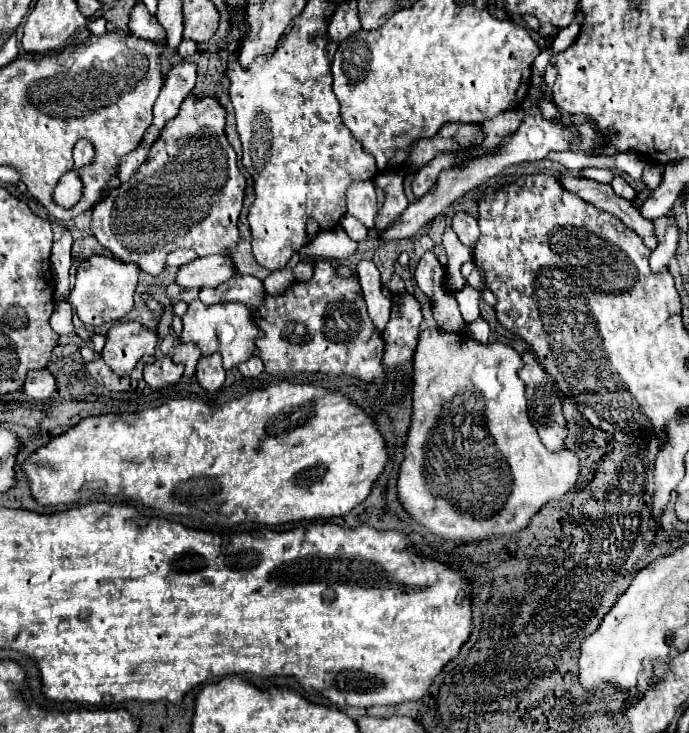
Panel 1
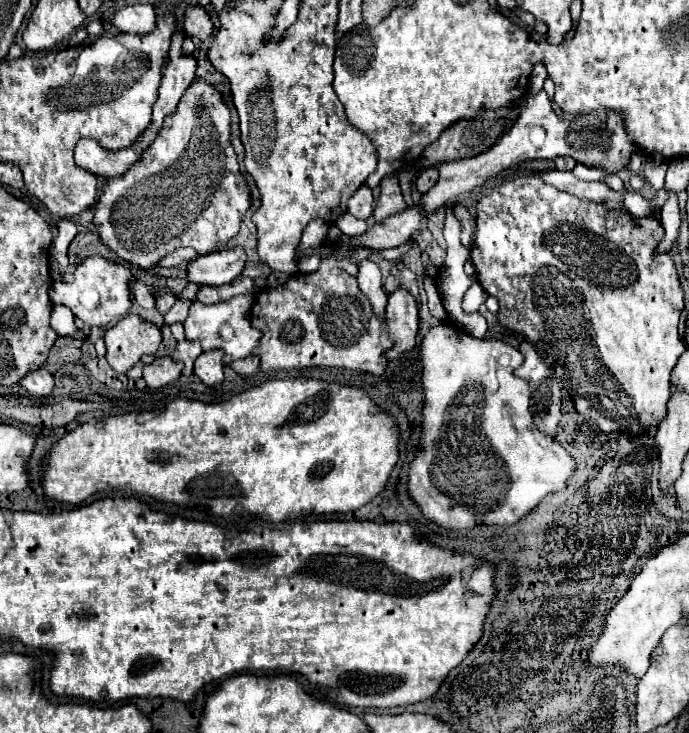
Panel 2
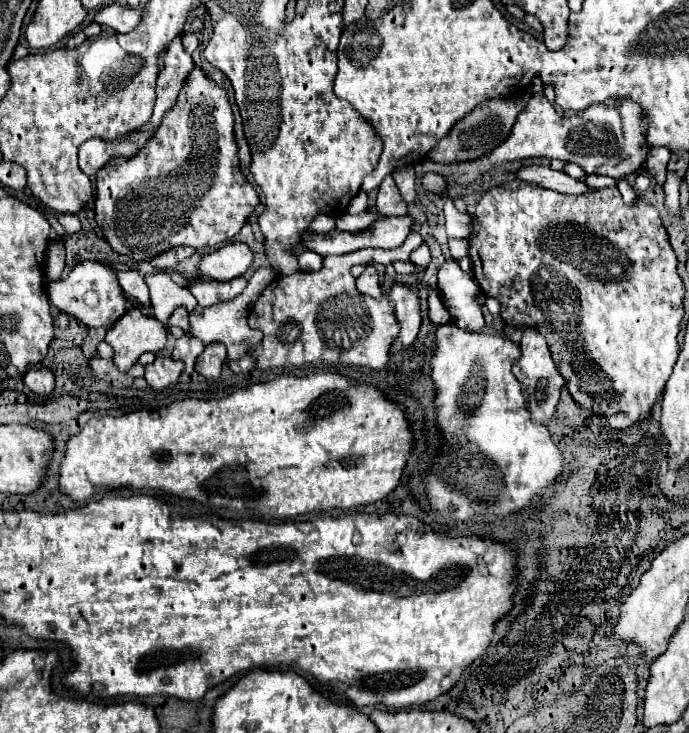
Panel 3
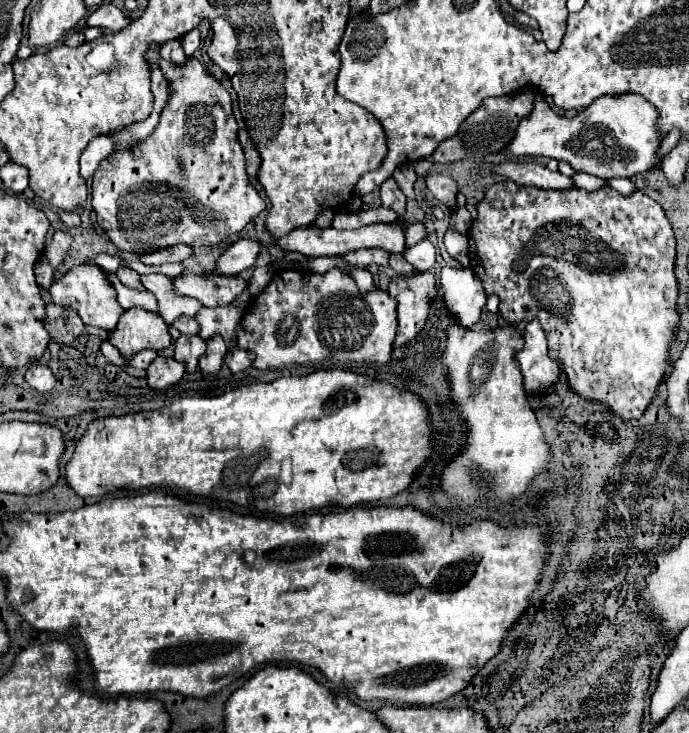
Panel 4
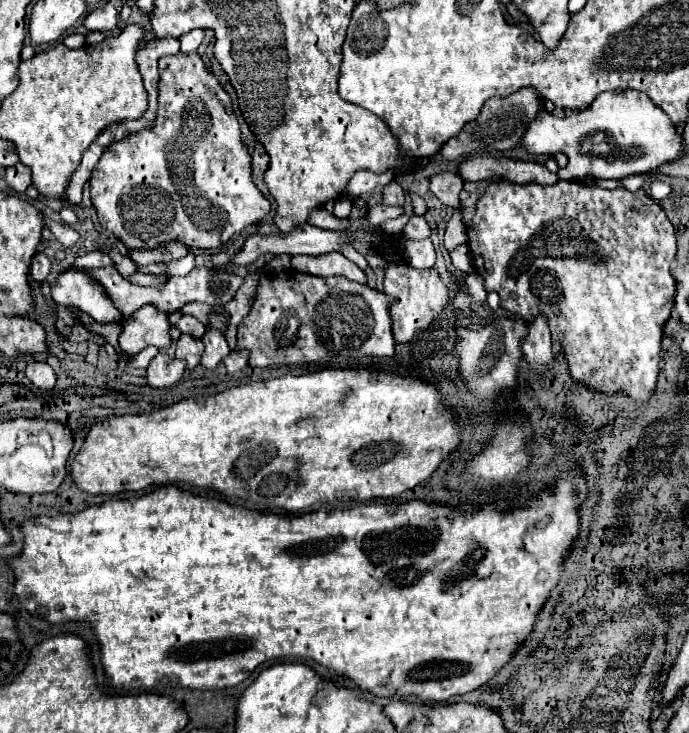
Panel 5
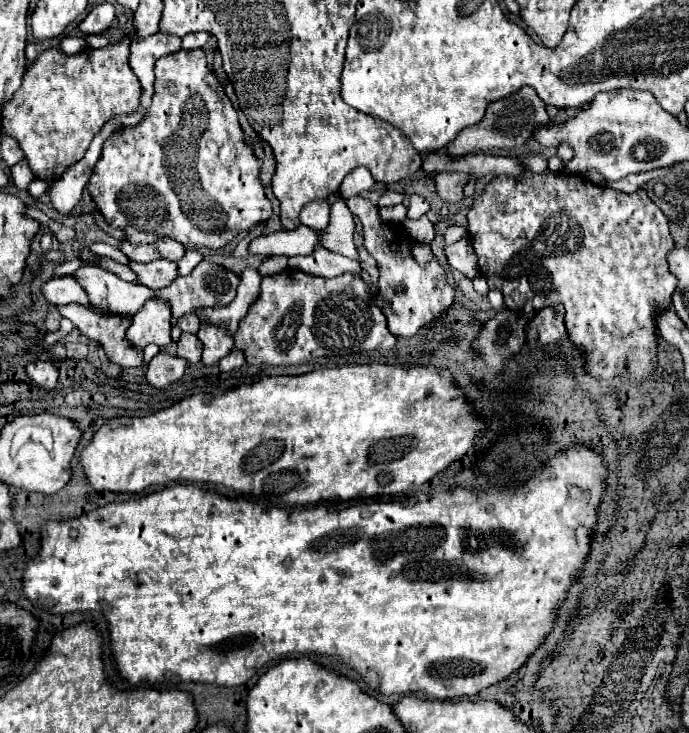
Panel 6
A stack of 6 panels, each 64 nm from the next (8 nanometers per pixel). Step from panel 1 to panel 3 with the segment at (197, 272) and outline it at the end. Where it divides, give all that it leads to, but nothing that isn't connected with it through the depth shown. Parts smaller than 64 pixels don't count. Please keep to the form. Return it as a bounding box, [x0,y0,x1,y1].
[198,244,252,282]

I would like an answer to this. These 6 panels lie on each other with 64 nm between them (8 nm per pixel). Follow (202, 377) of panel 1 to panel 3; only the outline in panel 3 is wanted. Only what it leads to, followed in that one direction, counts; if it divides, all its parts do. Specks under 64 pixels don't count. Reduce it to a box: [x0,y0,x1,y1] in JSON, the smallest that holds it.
[196,342,226,382]

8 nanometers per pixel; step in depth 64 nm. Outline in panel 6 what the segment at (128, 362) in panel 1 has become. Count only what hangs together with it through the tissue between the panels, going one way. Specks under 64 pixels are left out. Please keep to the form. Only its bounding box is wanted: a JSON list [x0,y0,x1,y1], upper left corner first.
[126,300,172,348]

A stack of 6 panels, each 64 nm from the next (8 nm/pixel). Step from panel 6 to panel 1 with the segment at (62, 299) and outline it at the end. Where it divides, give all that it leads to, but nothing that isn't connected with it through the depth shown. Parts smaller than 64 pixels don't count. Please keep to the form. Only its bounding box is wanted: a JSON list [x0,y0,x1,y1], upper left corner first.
[68,256,140,328]

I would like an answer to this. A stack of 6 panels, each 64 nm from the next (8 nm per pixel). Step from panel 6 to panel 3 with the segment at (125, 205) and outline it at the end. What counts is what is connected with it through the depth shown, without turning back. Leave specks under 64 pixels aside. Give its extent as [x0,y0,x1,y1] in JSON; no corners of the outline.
[96,66,260,262]

